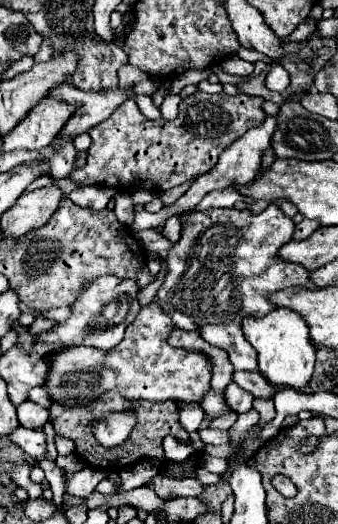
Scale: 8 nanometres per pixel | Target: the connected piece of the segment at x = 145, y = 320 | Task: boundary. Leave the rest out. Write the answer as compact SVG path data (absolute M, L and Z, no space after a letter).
M149 303L141 307L137 319L127 327L125 339L113 347L111 351L99 351L95 347L85 347L85 345L71 345L71 347L61 347L55 353L45 355L45 363L49 367L47 377L45 377L45 391L49 393L53 403L59 403L65 409L71 407L93 407L93 401L97 401L105 391L117 391L121 393L127 401L183 401L183 403L195 403L201 399L205 387L209 387L209 361L205 361L205 355L193 353L193 351L179 351L169 347L167 339L169 333L173 331L173 319L169 319L169 313L165 313L157 303Z

